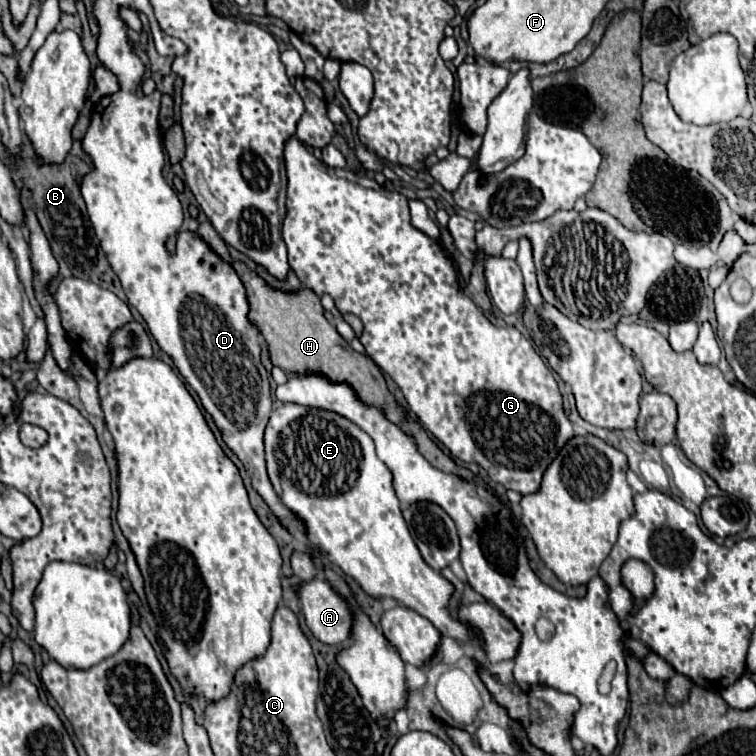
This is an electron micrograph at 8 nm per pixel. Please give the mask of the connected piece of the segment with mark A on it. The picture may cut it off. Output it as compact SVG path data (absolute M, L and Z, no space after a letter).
M324 577L304 583L300 605L316 639L326 645L342 645L350 639L354 623L350 603Z

